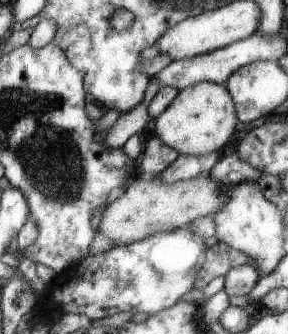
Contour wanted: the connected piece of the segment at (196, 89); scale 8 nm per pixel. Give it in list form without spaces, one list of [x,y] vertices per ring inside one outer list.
[[[199,82],[189,88],[178,90],[168,108],[154,120],[153,129],[160,142],[174,149],[178,155],[196,157],[212,151],[219,152],[233,134],[236,124],[234,103],[224,84]]]

